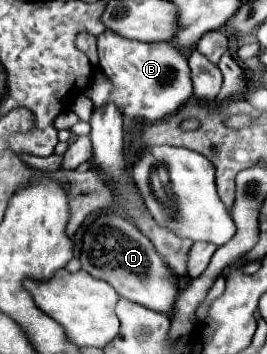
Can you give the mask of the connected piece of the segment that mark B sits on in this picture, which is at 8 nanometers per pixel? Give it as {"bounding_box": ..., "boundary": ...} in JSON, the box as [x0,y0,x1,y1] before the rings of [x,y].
{"bounding_box":[91,30,193,122],"boundary":[[[105,30],[97,36],[97,50],[99,66],[113,84],[113,90],[109,94],[91,94],[95,96],[95,106],[113,100],[125,116],[155,122],[165,118],[167,114],[173,114],[193,96],[187,56],[169,42],[143,44],[135,40],[125,40],[115,32]]]}

